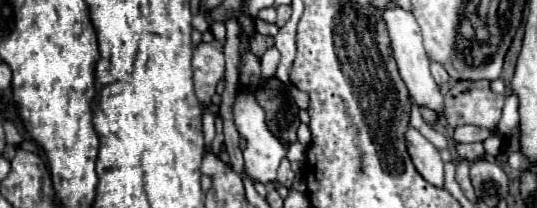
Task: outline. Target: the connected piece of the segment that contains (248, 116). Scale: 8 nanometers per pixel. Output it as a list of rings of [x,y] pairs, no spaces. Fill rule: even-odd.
[[[243,90],[237,92],[235,106],[233,106],[233,122],[237,126],[239,136],[247,140],[247,148],[243,152],[247,174],[253,178],[253,182],[263,182],[263,184],[273,182],[277,178],[277,168],[279,168],[281,160],[289,152],[289,144],[285,144],[279,136],[275,136],[269,130],[269,126],[265,124],[265,112],[251,92],[243,92]]]

